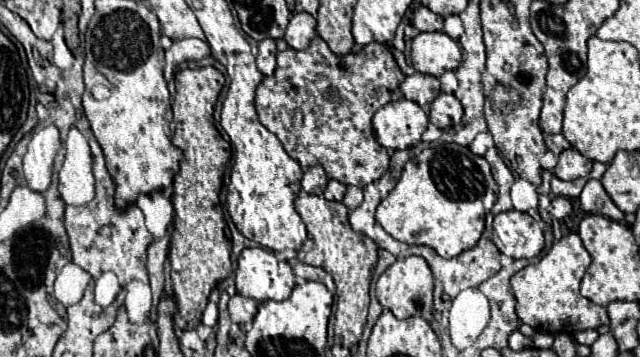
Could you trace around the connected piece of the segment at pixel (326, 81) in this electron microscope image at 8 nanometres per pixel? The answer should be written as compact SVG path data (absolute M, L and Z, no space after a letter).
M314 37L306 49L286 49L284 53L278 53L276 59L278 67L274 75L264 77L256 89L256 111L260 123L280 139L286 153L296 159L304 171L306 167L320 163L330 179L356 187L366 187L380 179L388 171L390 157L374 139L372 117L388 101L402 99L398 85L404 81L404 73L398 69L390 49L384 43L372 41L360 53L334 55L322 37Z

